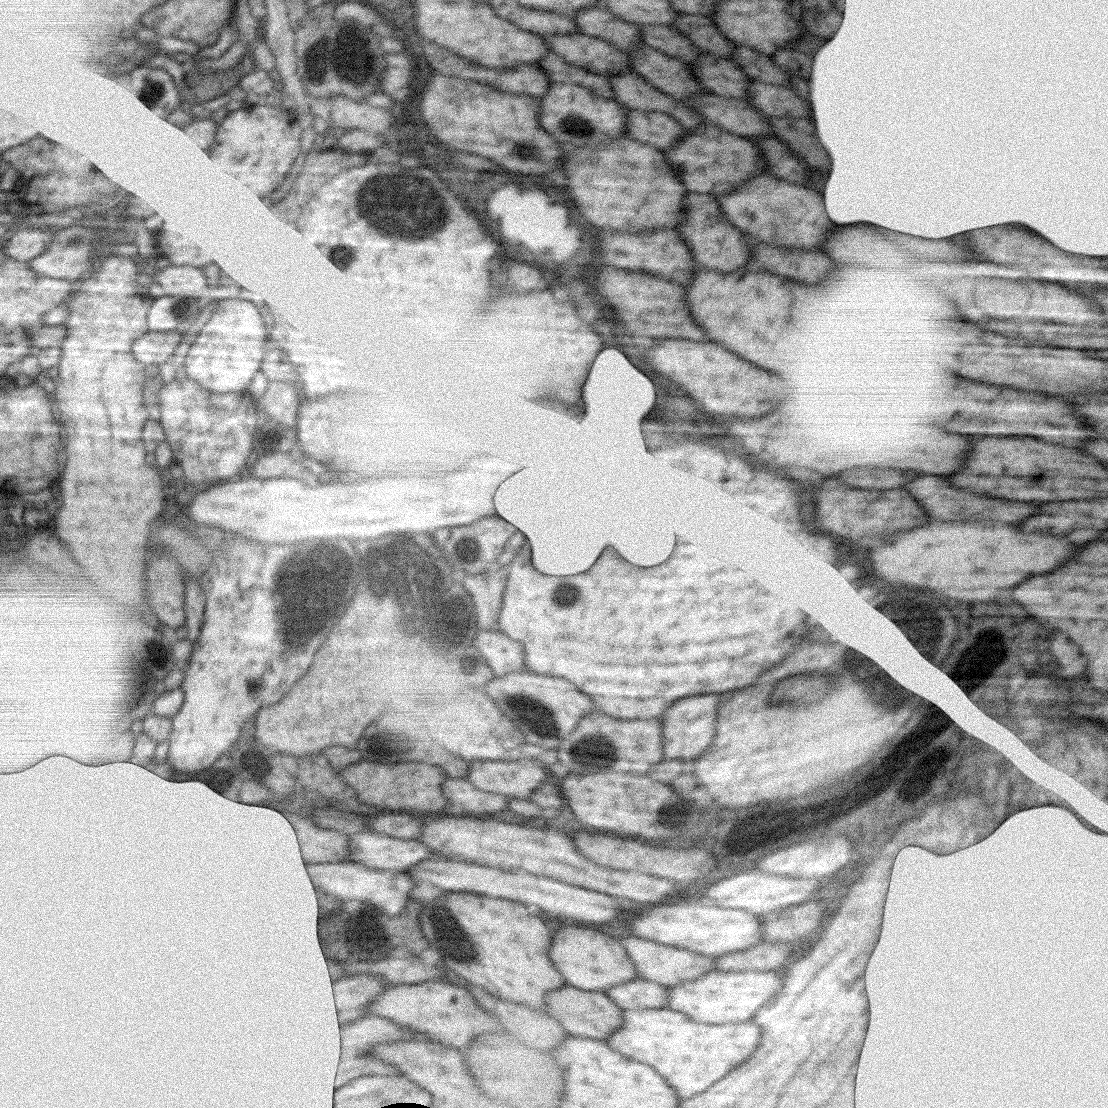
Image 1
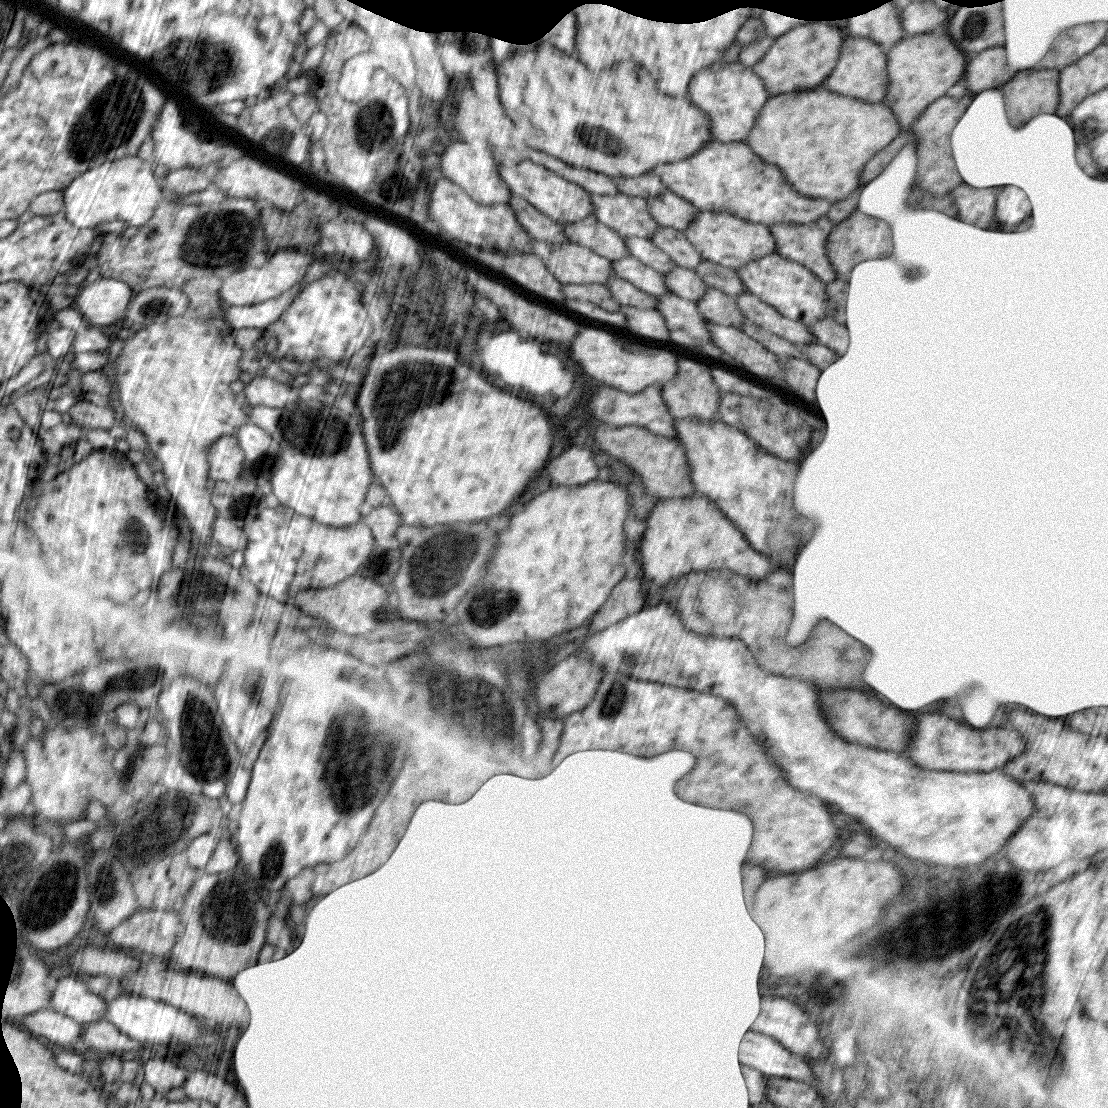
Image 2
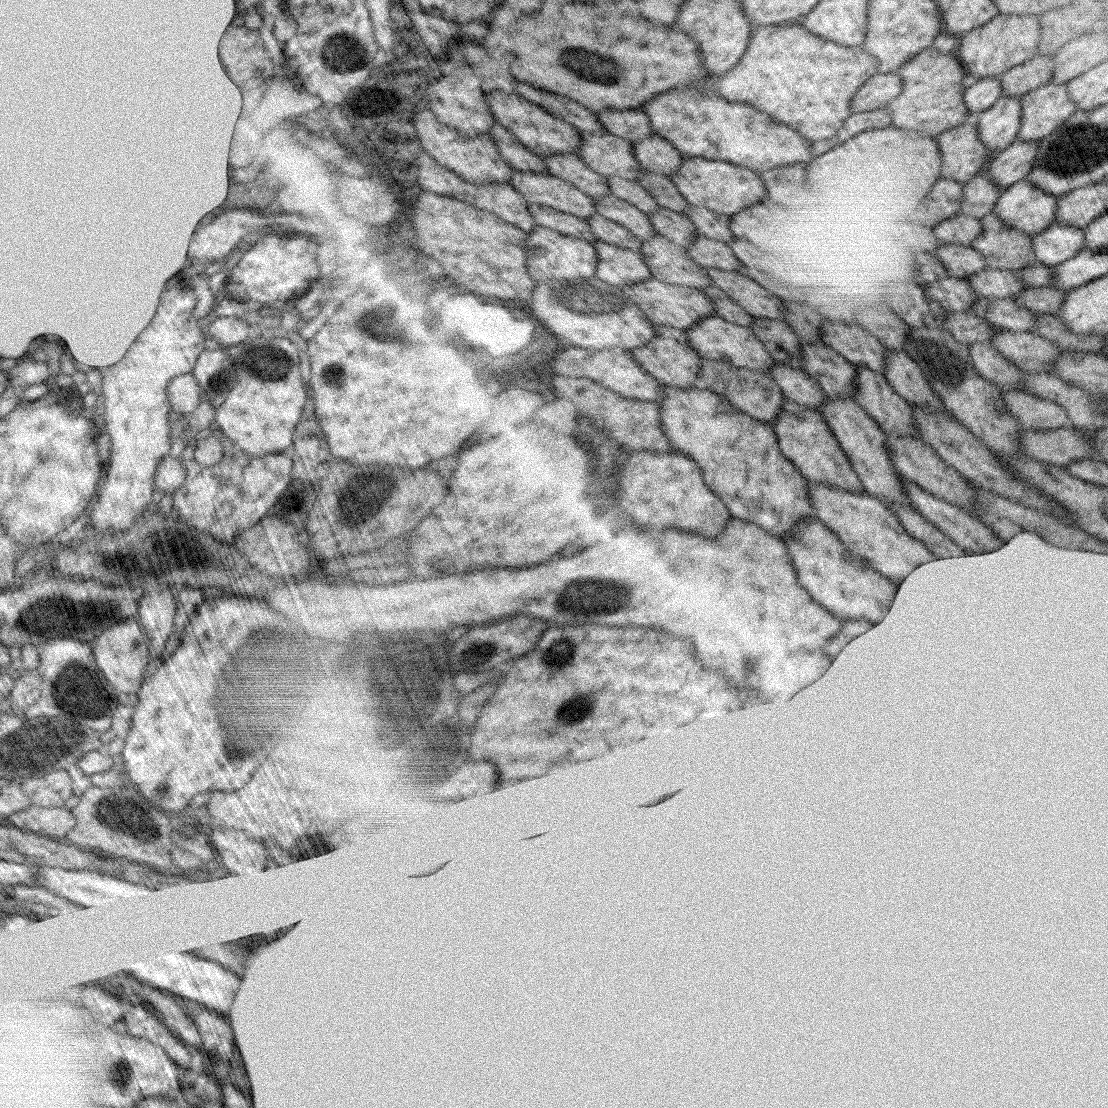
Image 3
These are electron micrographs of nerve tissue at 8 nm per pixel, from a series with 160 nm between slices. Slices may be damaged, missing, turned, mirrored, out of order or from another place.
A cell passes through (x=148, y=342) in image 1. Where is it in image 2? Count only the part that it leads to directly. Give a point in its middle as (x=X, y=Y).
(x=226, y=458)

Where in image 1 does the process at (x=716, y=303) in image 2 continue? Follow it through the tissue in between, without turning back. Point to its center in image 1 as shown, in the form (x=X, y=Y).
(x=779, y=102)

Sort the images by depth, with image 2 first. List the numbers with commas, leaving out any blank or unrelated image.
2, 3, 1

